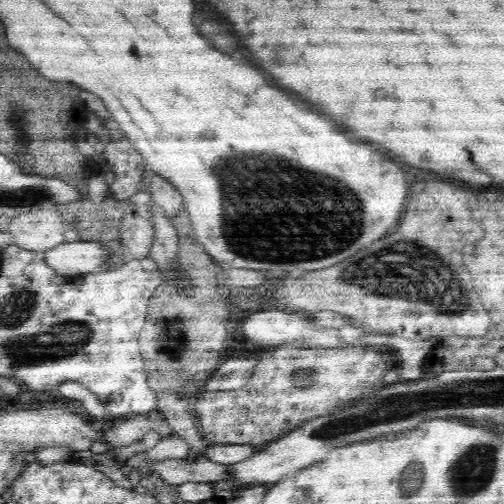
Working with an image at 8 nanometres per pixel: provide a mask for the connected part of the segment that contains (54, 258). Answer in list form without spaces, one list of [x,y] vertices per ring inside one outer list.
[[[85,240],[62,243],[44,253],[48,266],[65,277],[98,273],[109,257],[109,250],[105,246]]]

